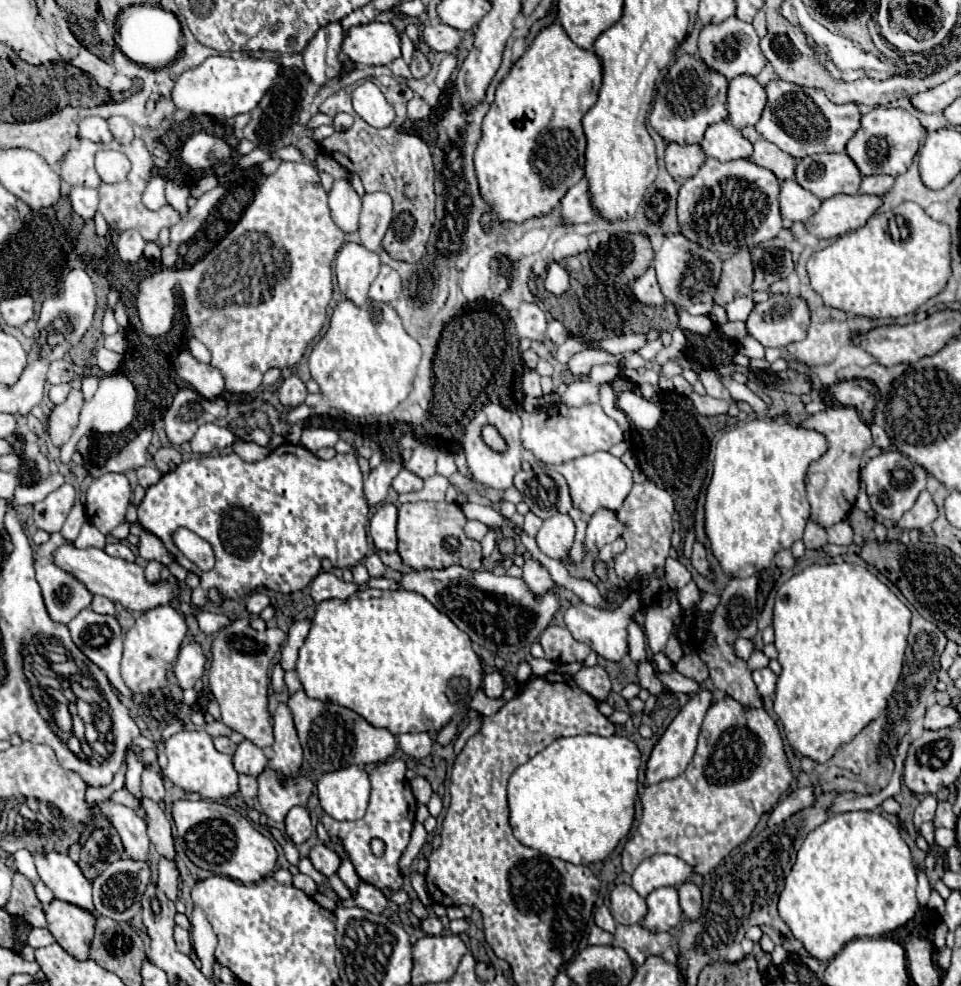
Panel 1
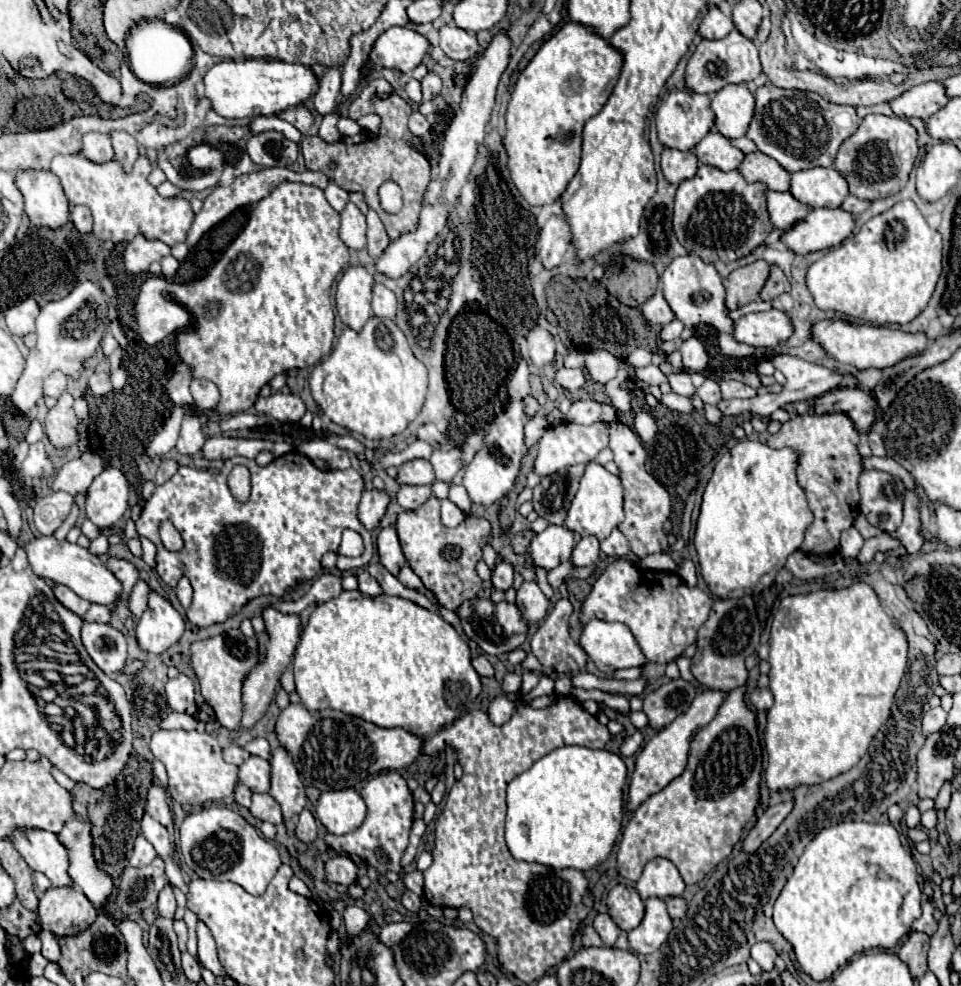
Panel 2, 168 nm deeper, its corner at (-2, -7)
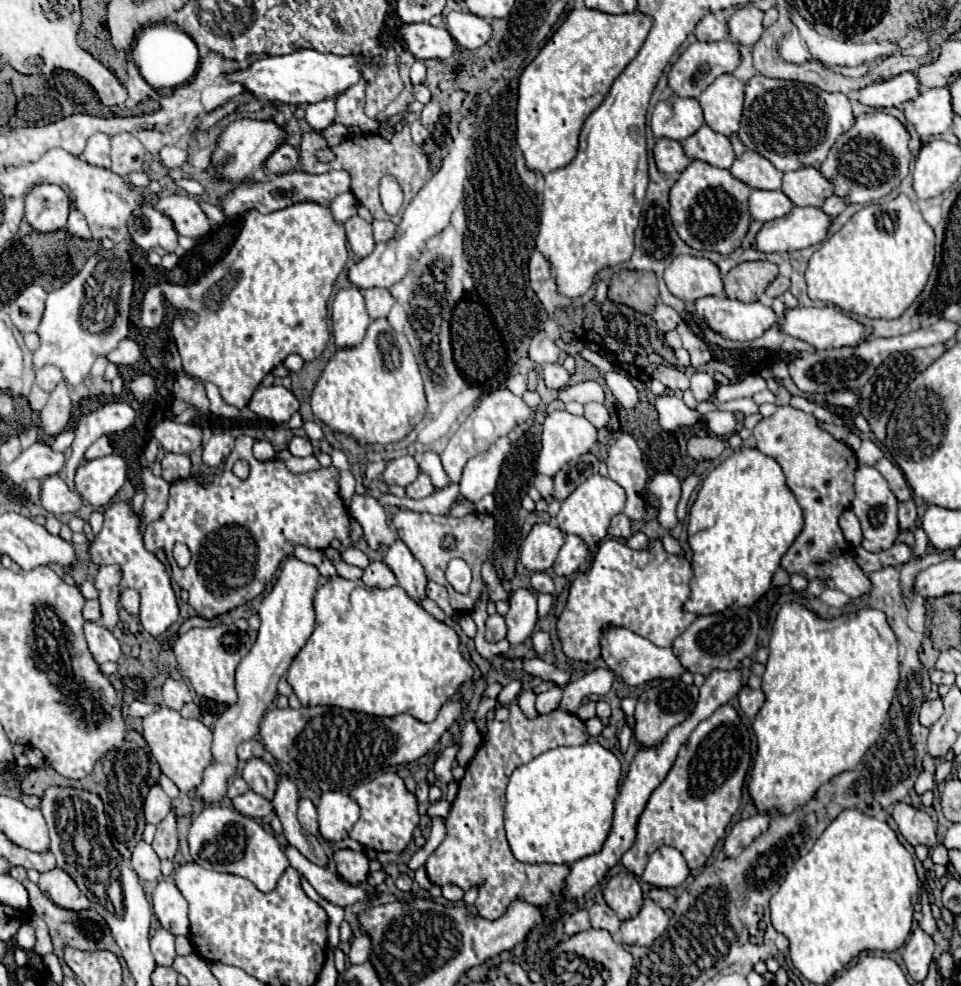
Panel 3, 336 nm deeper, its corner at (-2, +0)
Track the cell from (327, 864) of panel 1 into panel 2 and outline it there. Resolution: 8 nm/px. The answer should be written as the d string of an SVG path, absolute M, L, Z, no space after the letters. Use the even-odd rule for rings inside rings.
M333 856L325 862L325 876L327 876L327 882L349 886L355 882L357 866L349 856Z

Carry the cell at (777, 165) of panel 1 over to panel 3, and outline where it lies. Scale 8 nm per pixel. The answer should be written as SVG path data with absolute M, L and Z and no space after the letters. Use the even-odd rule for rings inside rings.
M745 151L731 165L731 175L751 189L779 189L783 173L755 151Z

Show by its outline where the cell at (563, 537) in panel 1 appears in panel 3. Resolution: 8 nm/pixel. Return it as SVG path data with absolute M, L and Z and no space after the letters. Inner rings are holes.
M549 523L535 525L525 537L519 559L529 571L547 571L553 565L563 543L565 533L559 527Z

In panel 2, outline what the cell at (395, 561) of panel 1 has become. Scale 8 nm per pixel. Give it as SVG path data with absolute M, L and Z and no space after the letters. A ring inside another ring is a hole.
M409 566L401 568L401 572L397 574L397 580L399 580L403 586L407 586L407 588L415 588L415 590L421 590L421 588L423 588L423 582L419 580L419 576L417 576Z

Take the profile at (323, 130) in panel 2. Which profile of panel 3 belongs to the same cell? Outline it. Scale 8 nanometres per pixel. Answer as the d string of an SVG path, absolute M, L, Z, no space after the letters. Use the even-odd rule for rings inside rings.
M361 79L357 85L349 87L345 93L337 97L337 117L335 123L341 123L345 127L359 125L363 133L371 133L379 127L377 121L371 121L365 113L365 79Z

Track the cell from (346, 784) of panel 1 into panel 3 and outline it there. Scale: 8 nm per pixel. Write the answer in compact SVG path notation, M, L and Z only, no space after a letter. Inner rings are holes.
M335 791L321 795L317 813L319 813L319 833L329 843L343 841L351 831L351 827L355 825L355 821L359 819L357 803L349 795Z

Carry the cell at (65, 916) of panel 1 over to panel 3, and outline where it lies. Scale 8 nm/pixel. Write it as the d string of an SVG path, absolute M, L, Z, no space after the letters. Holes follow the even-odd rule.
M59 867L41 873L37 885L53 903L57 903L63 909L81 911L81 909L91 907L89 899L79 891L79 887L73 883L73 879Z

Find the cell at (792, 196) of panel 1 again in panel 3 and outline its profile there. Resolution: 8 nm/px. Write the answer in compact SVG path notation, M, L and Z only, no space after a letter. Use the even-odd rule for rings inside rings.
M753 189L749 195L749 215L755 221L767 223L787 215L791 209L793 209L793 203L783 191Z

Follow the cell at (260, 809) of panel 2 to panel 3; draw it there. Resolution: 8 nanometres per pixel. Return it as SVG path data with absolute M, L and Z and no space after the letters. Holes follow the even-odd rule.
M247 791L245 795L239 795L237 799L231 799L231 801L233 801L233 807L237 811L241 811L241 815L249 815L253 819L261 819L273 811L271 801L263 799L261 795L257 795L253 791Z

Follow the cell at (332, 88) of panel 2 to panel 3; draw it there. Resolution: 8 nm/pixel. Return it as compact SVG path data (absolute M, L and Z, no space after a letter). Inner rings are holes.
M325 99L325 101L309 105L305 109L305 119L315 131L323 131L335 119L335 101L333 99Z

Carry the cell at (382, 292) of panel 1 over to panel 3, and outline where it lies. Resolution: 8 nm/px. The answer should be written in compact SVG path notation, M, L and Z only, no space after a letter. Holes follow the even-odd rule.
M367 289L363 291L363 297L365 297L365 307L371 319L387 317L389 309L395 303L395 297L389 293L389 289Z

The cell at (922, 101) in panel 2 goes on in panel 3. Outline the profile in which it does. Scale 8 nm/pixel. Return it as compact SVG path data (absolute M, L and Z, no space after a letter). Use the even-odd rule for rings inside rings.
M901 73L891 79L875 81L857 91L857 99L863 105L881 109L881 107L897 107L901 109L903 103L915 99L919 95L919 83L913 73Z

